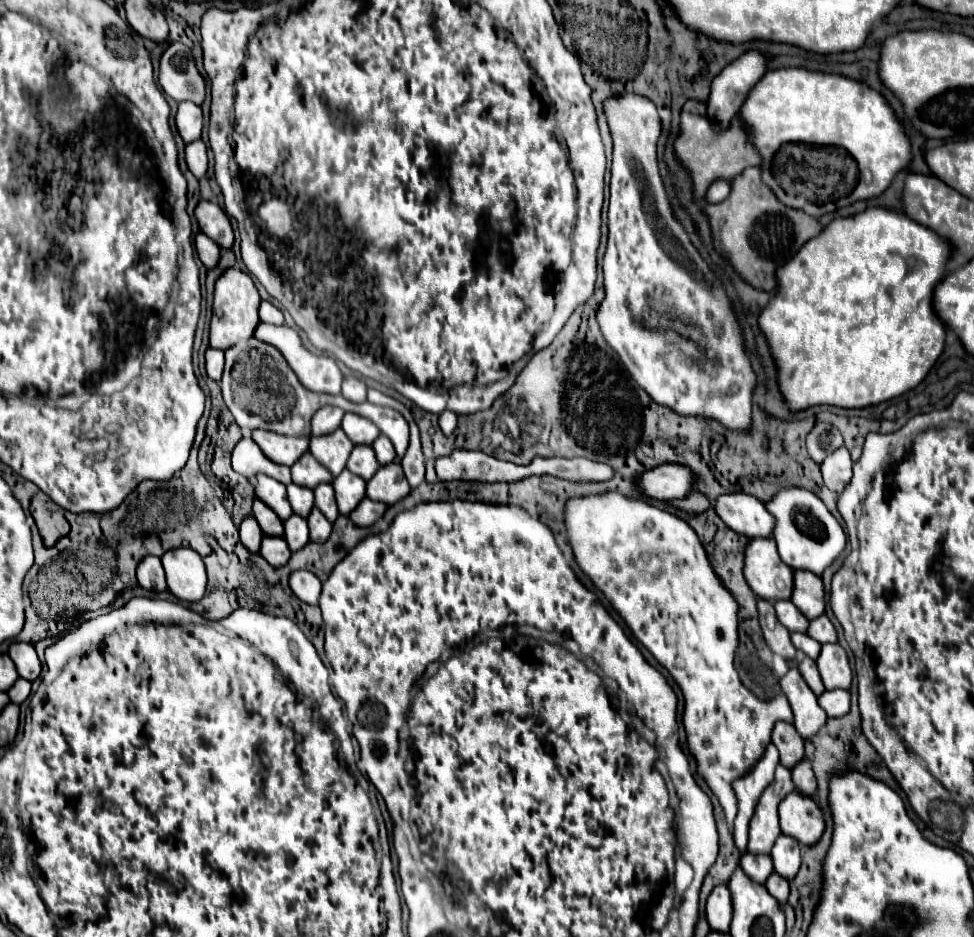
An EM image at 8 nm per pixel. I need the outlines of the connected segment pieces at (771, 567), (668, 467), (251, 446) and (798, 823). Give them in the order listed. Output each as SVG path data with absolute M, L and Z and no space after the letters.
M756 538L746 546L744 576L752 592L764 600L788 600L794 584L794 570L778 556L772 538Z
M662 464L638 476L638 488L650 498L682 500L696 490L696 474L684 464Z
M242 438L236 444L232 452L232 468L246 478L252 478L256 474L266 474L266 476L272 476L274 480L280 480L282 484L292 482L290 468L280 466L270 458L266 458L264 452L256 446L256 442L252 442L252 438Z
M792 792L780 804L780 828L802 846L812 846L824 832L824 816L812 798Z

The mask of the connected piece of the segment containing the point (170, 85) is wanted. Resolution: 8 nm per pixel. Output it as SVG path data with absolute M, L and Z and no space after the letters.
M174 42L162 54L162 60L160 60L160 86L176 102L190 100L190 102L194 102L194 104L200 106L204 102L204 98L206 98L206 80L200 74L200 70L196 68L196 62L194 62L192 54L186 56L186 50L190 50L190 48L184 46L184 44L180 44L180 42Z

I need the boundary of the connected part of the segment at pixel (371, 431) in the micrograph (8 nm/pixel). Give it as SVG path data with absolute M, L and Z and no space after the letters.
M352 412L344 414L344 420L342 420L340 428L348 434L348 438L354 444L372 444L380 434L380 430L378 430L378 426L374 422L370 422L364 416L352 414Z

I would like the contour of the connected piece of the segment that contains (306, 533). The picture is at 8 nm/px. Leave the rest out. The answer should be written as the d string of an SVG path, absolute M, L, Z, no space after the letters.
M292 514L286 522L284 522L284 540L288 542L290 550L296 552L302 546L306 546L310 542L310 530L308 530L308 522L304 518L300 518L298 514Z

